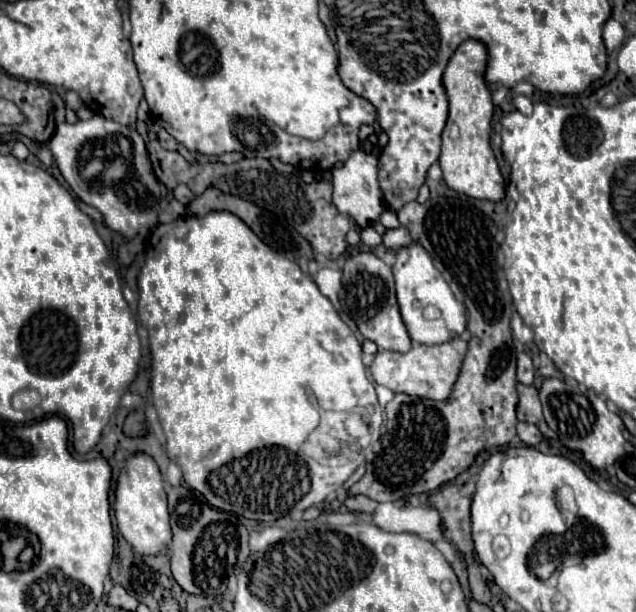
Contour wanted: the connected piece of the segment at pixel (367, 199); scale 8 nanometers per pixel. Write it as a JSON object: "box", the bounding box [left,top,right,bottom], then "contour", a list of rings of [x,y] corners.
{"box":[332,151,386,227],"contour":[[[356,151],[352,153],[342,167],[332,171],[332,183],[334,183],[334,203],[340,209],[340,213],[352,217],[360,227],[370,225],[370,221],[376,221],[380,217],[380,213],[386,209],[382,203],[382,193],[378,187],[378,177],[376,177],[376,165],[378,159],[372,153],[364,153],[364,151]]]}

